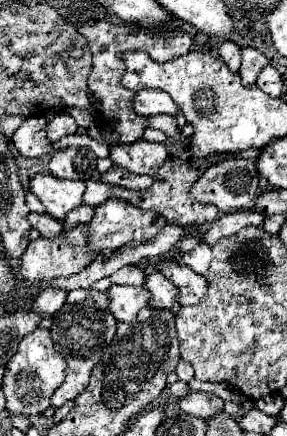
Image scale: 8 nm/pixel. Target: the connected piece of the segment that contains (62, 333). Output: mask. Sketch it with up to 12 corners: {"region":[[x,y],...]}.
{"region":[[92,300],[54,314],[54,348],[68,376],[52,394],[58,410],[88,386],[114,338],[116,318]]}

